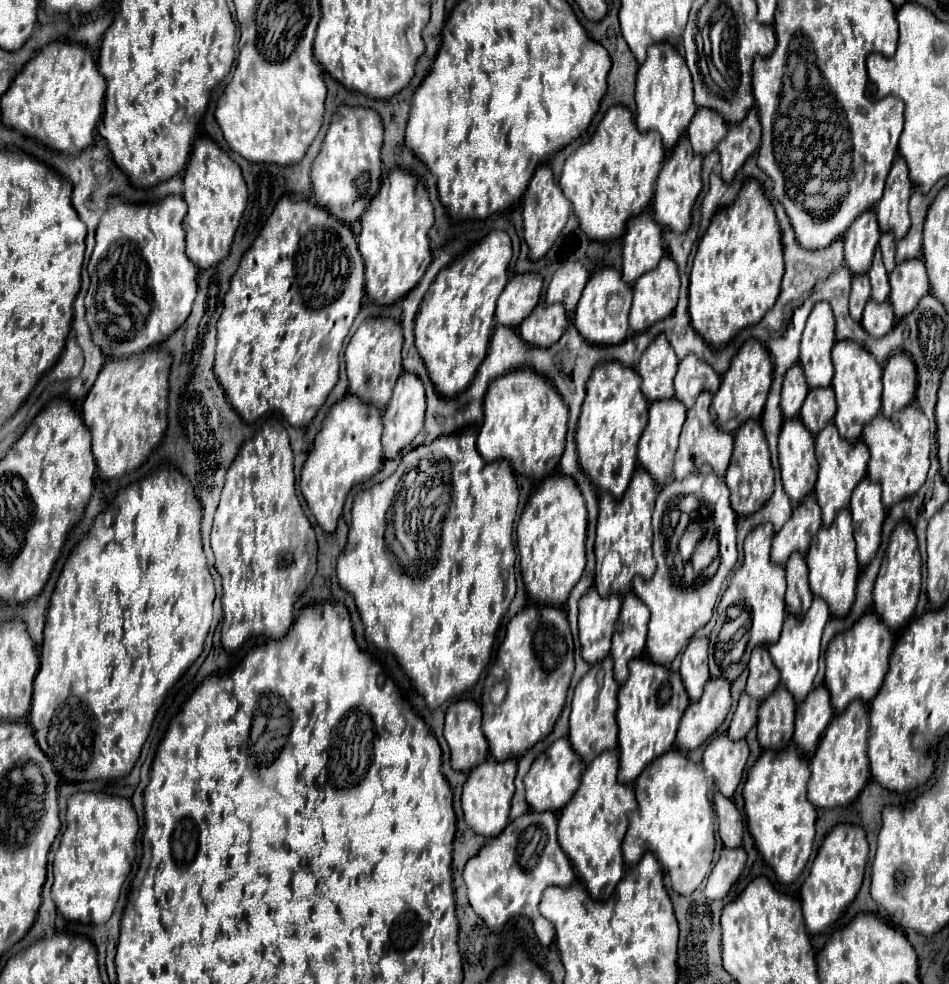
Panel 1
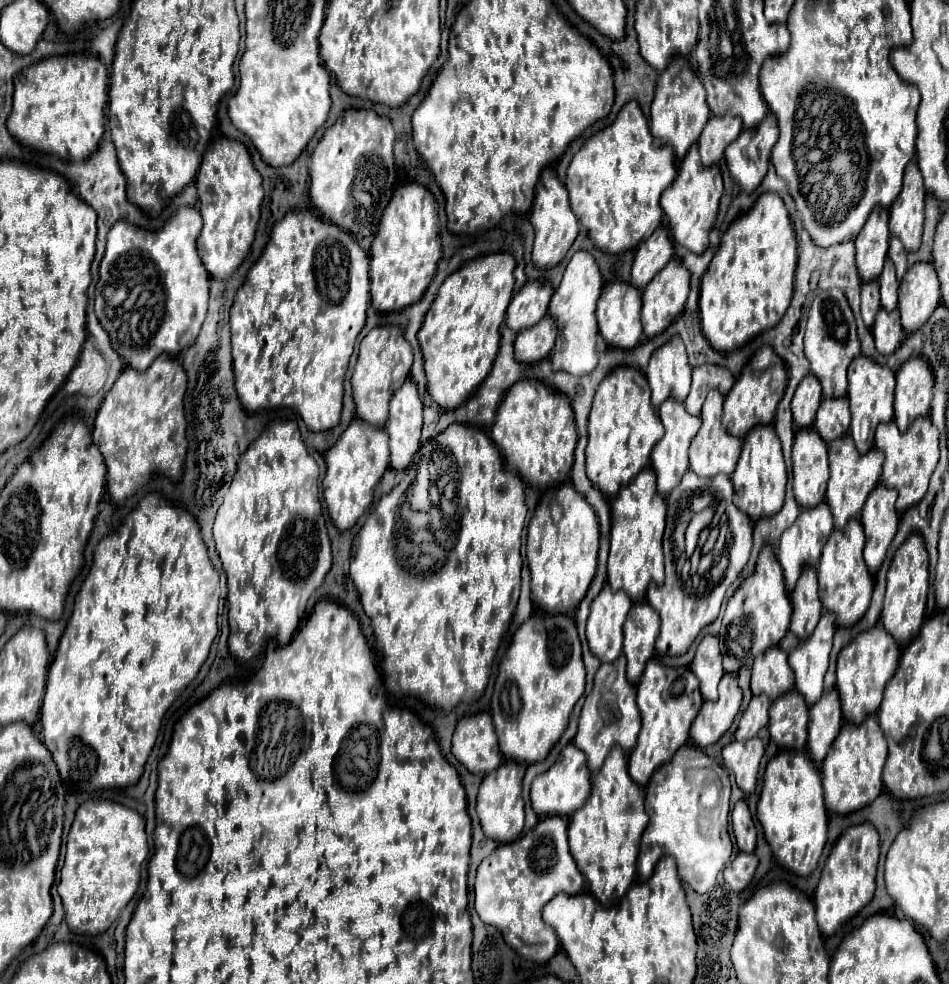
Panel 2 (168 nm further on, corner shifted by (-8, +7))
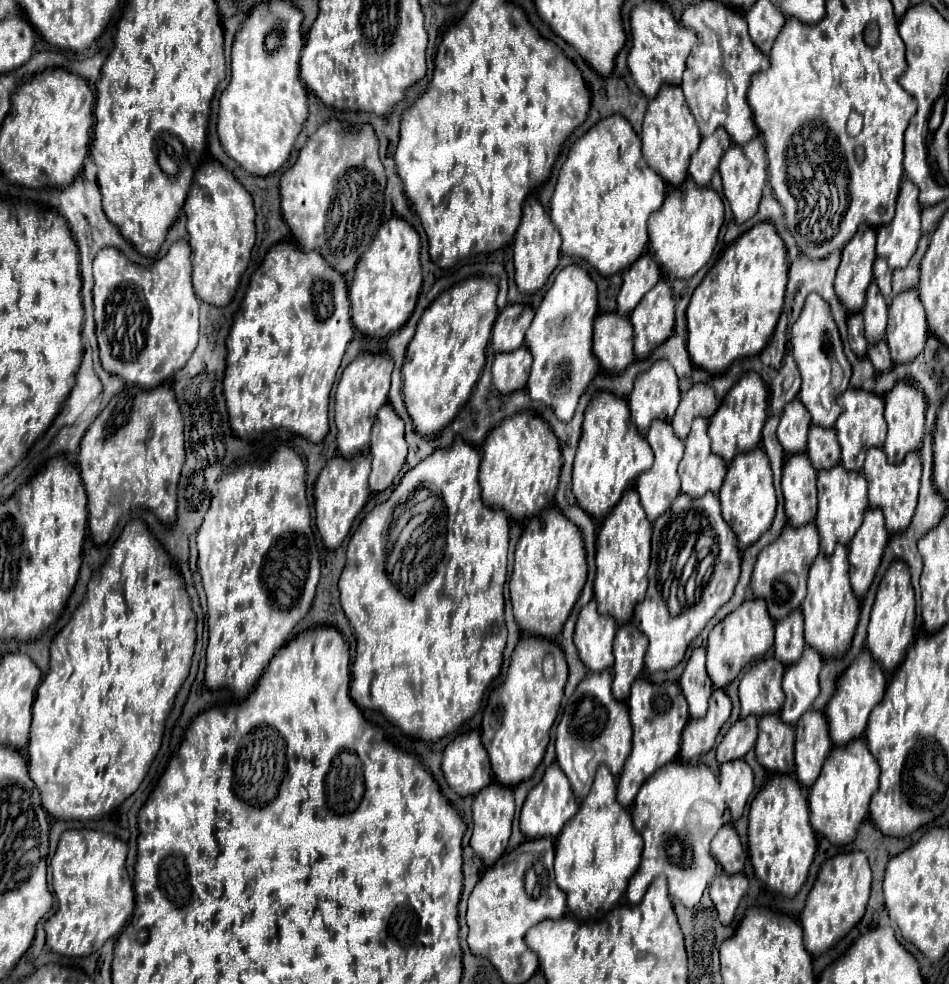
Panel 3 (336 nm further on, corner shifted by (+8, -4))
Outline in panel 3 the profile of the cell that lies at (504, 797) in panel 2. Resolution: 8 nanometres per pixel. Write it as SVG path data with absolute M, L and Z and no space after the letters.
M492 782L492 784L488 784L488 788L482 788L474 796L474 802L472 802L474 830L472 830L470 846L484 860L486 866L492 866L504 854L504 850L508 848L512 818L514 818L514 798L512 798L512 788L510 786L502 786L498 782Z

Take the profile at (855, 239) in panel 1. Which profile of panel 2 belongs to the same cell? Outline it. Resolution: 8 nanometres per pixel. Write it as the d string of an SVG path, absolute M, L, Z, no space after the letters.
M876 207L856 237L856 267L862 281L878 279L886 261L888 243L888 209Z

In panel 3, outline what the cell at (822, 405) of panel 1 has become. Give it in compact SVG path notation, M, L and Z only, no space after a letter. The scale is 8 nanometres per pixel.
M812 424L808 430L808 448L806 456L810 458L816 470L830 468L840 462L840 444L834 428L822 428Z

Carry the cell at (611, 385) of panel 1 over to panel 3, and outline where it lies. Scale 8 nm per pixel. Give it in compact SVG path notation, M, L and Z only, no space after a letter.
M596 392L584 412L582 436L572 472L572 492L578 506L592 518L602 520L610 508L616 506L622 492L634 486L640 472L652 466L652 460L652 448L644 434L636 432L626 400L612 392Z

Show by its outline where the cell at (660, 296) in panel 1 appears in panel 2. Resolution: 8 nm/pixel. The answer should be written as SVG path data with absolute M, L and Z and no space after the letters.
M672 259L664 273L656 273L652 285L642 293L642 321L644 335L648 339L660 335L672 321L676 321L686 305L690 289L690 273L680 263L680 259Z

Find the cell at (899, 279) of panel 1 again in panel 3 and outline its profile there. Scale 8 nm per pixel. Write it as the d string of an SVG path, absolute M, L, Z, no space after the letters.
M918 290L900 292L888 308L888 328L886 328L886 342L892 352L892 360L896 364L904 364L914 360L928 336L924 308L918 298Z

